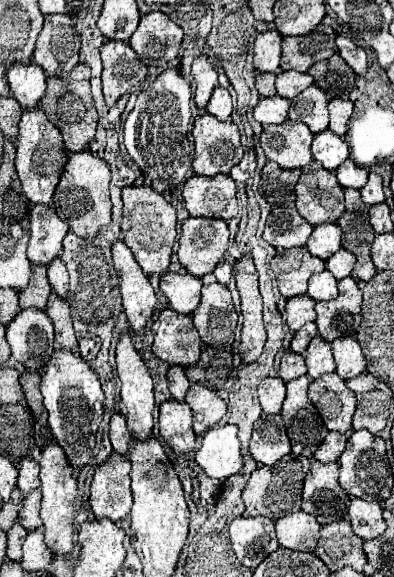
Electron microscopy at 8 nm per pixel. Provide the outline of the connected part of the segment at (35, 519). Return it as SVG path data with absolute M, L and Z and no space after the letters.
M36 488L36 490L32 490L28 496L24 496L24 506L22 506L22 510L20 510L20 516L18 516L18 522L28 530L28 532L32 532L32 530L38 530L38 528L42 528L42 520L40 520L40 500L42 500L42 494L40 494L40 490Z

